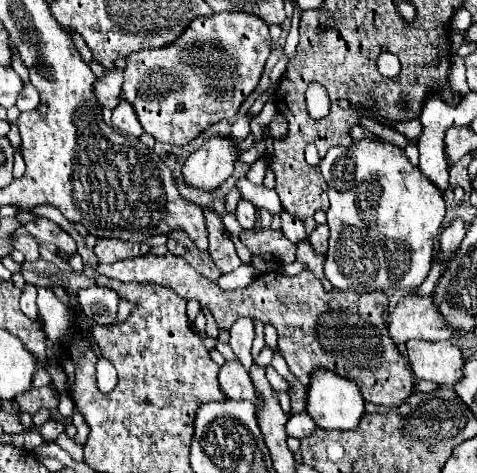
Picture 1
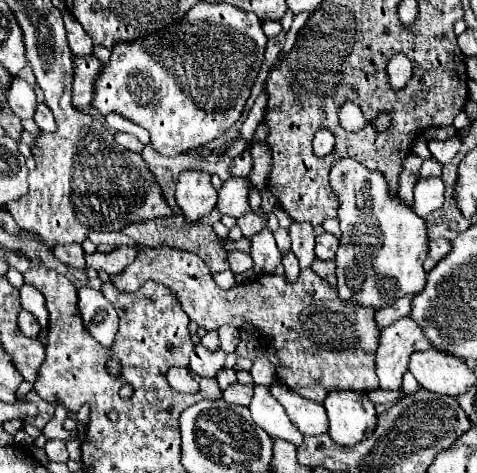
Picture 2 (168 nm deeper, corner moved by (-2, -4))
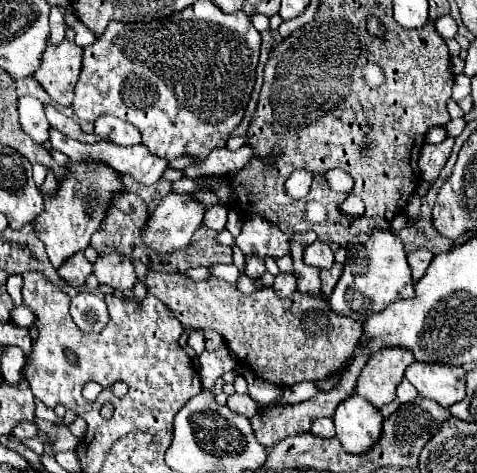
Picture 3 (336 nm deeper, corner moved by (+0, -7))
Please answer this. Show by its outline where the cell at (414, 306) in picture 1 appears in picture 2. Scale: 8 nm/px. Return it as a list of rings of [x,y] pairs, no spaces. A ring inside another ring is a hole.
[[[402,317],[396,325],[384,329],[374,363],[380,389],[398,389],[402,385],[402,375],[408,369],[410,355],[424,351],[426,347],[432,347],[430,341],[410,317]]]

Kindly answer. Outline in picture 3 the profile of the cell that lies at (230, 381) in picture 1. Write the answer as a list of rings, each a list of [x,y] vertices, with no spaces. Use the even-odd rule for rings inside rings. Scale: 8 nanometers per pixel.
[[[232,394],[228,396],[228,402],[226,406],[238,414],[244,414],[246,418],[252,418],[254,412],[258,412],[258,406],[256,402],[248,396],[248,394]]]

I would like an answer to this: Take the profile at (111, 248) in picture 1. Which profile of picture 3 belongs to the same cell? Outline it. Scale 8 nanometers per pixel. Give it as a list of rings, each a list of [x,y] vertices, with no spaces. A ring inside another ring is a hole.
[[[117,253],[108,256],[98,256],[98,260],[92,264],[92,274],[96,276],[100,284],[110,284],[112,288],[130,290],[136,282],[135,267],[130,260]]]

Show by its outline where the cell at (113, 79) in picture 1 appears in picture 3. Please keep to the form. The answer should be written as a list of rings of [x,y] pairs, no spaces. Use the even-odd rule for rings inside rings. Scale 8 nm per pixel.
[[[62,40],[62,44],[54,46],[54,44],[48,44],[46,46],[46,52],[42,54],[42,64],[40,68],[34,72],[36,80],[44,86],[44,90],[62,106],[72,106],[72,100],[74,100],[74,86],[76,86],[76,80],[80,76],[80,68],[82,68],[82,48],[70,40]]]

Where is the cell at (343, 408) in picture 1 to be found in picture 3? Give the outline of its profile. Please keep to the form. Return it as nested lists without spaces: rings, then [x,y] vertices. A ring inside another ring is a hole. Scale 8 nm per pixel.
[[[354,394],[342,400],[332,416],[336,438],[350,454],[362,454],[378,440],[382,432],[382,414],[362,396]]]

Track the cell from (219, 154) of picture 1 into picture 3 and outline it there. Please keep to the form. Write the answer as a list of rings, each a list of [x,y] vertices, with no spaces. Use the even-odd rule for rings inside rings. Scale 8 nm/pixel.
[[[170,192],[166,198],[162,198],[158,208],[154,208],[150,212],[150,218],[144,226],[144,242],[150,248],[154,248],[154,252],[158,252],[158,254],[166,254],[166,252],[172,252],[172,250],[182,250],[190,244],[192,234],[202,226],[204,212],[206,212],[206,206],[200,200],[194,200],[190,194]]]

